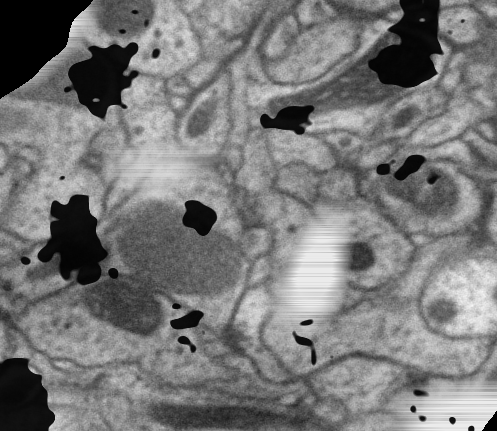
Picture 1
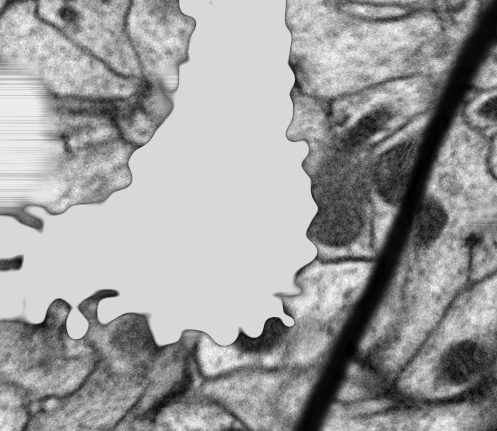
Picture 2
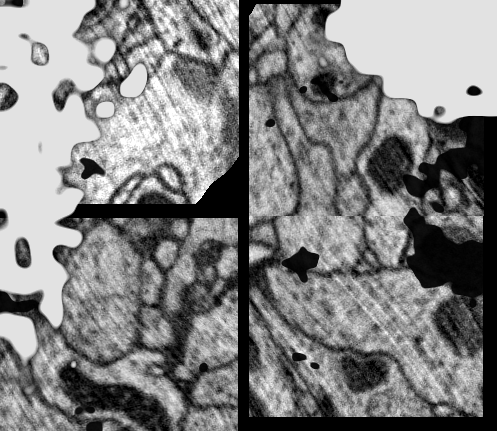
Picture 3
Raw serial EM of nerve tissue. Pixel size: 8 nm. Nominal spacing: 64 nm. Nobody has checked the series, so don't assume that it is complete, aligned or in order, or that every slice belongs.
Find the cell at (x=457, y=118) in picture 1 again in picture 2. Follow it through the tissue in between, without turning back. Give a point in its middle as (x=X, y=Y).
(x=140, y=343)

